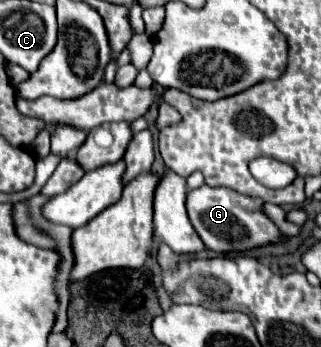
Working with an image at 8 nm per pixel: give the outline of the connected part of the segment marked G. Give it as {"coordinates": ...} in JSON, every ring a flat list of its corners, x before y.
{"coordinates":[[208,187,188,191,186,209,194,231,200,235,208,249,228,253,228,251,246,251,264,243,280,239,278,227,262,213,262,199,254,199,242,193,236,193,226,187]]}

